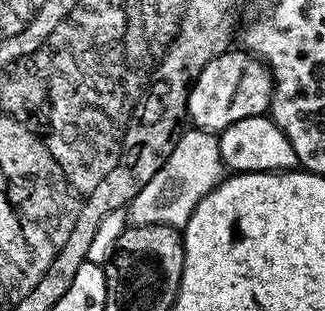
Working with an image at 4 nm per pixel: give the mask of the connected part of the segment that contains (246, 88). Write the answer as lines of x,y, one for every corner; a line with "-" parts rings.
227,50
225,52
222,52
216,58
212,58
212,62
208,62
208,66
204,66
204,70
200,70
200,74
194,80
194,85
190,87
190,97
188,98
188,102
186,103
186,114
189,123
194,123
195,126
198,127
195,129
201,130
203,133
221,134
222,131
224,131
228,126
232,126
236,122
240,122
240,118
264,116
267,115
267,113
269,113
270,111
270,99
272,98
272,94
274,93
274,77
271,76
269,68
267,68
266,65
258,59
258,57
251,56
250,53
245,50
237,50
238,52
234,51
235,50

